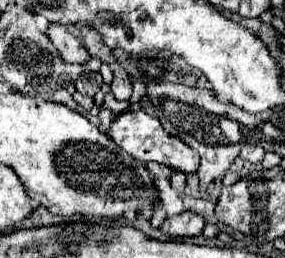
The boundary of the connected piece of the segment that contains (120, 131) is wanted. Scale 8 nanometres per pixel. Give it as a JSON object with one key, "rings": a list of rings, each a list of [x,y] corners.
{"rings":[[[135,110],[135,112],[123,112],[119,114],[113,122],[111,122],[111,128],[107,132],[111,136],[111,140],[115,144],[119,144],[127,154],[131,154],[135,160],[139,162],[161,162],[173,170],[179,170],[179,172],[197,172],[199,168],[199,154],[189,148],[183,140],[167,134],[163,130],[163,126],[159,124],[159,120],[155,116],[149,116],[147,112],[143,110]]]}

